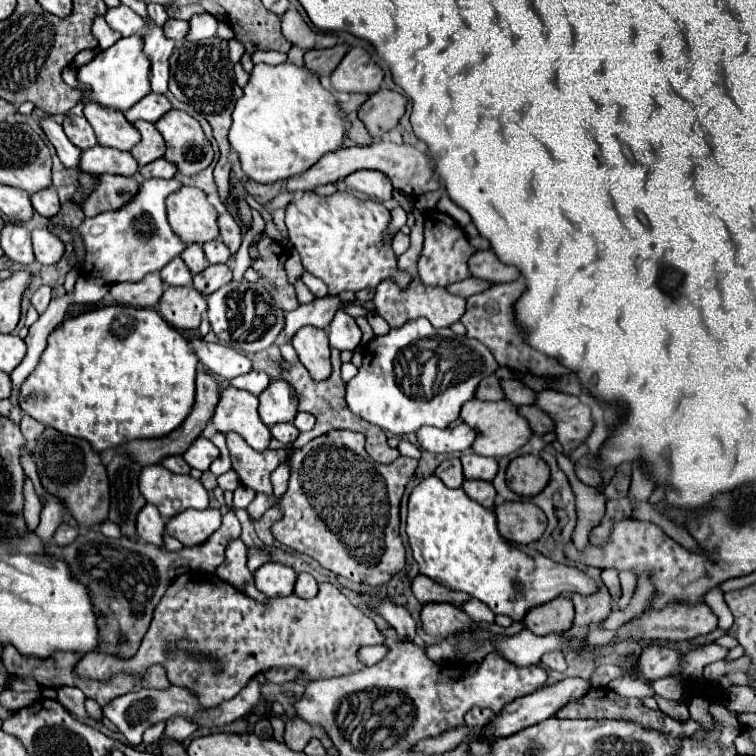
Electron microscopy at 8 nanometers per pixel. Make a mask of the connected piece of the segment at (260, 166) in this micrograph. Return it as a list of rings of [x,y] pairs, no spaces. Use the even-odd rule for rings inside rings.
[[[257,63],[243,89],[243,97],[235,103],[229,143],[239,153],[247,177],[259,183],[273,183],[303,173],[325,153],[339,149],[345,131],[337,99],[319,85],[317,75],[291,63]]]

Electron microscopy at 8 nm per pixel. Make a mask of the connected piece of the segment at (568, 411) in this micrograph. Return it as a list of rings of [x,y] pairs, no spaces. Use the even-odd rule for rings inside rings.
[[[545,389],[535,393],[535,407],[545,411],[553,419],[555,435],[563,443],[565,455],[573,449],[571,441],[585,441],[593,429],[593,419],[589,417],[589,405],[579,397]]]

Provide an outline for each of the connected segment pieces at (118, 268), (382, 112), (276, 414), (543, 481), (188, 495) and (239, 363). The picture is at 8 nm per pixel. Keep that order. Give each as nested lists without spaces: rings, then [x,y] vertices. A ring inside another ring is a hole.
[[[147,179],[139,183],[139,191],[121,209],[99,213],[93,219],[83,219],[83,223],[73,229],[73,233],[79,235],[85,245],[81,273],[107,283],[137,283],[147,273],[155,273],[165,267],[165,263],[175,259],[185,245],[177,235],[173,235],[167,223],[165,197],[179,187],[181,183],[175,179]],[[135,221],[149,225],[149,231],[141,233],[141,229],[135,227]]]
[[[381,87],[377,93],[369,95],[369,99],[359,107],[357,115],[363,121],[369,135],[375,139],[383,137],[397,125],[405,111],[405,103],[407,99],[403,95]]]
[[[283,379],[271,381],[269,387],[259,395],[259,415],[267,427],[293,421],[297,415],[295,389]]]
[[[521,455],[509,463],[505,471],[505,479],[507,479],[509,489],[515,491],[517,495],[533,497],[541,493],[543,487],[547,485],[549,467],[537,455]]]
[[[149,465],[141,471],[139,491],[147,503],[153,503],[161,517],[169,521],[185,509],[205,509],[209,495],[201,481],[191,475],[177,475],[161,465]]]
[[[201,337],[189,339],[189,345],[193,347],[199,363],[203,363],[207,369],[221,375],[223,379],[233,379],[251,371],[251,361],[227,345],[207,343]]]

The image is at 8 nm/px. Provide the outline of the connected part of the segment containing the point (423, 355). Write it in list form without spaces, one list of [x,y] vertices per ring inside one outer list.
[[[421,317],[407,321],[403,327],[391,329],[387,335],[375,337],[365,347],[363,365],[359,367],[359,373],[347,383],[345,401],[355,415],[393,435],[409,435],[423,425],[445,429],[459,417],[461,405],[473,399],[479,381],[495,373],[497,367],[499,365],[495,363],[491,351],[487,351],[487,347],[483,347],[479,341],[465,335],[455,335],[451,329],[435,329],[427,319]]]

